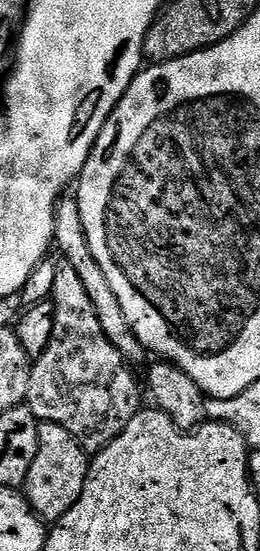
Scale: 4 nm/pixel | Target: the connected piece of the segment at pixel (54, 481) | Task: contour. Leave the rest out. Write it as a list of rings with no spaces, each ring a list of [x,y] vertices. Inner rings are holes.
[[[40,422],[38,427],[38,455],[34,455],[34,463],[30,463],[30,475],[26,475],[22,492],[28,499],[28,506],[36,516],[45,523],[54,523],[78,503],[78,495],[82,495],[82,487],[88,478],[90,468],[89,454],[66,431],[66,427],[58,427],[58,423]]]

